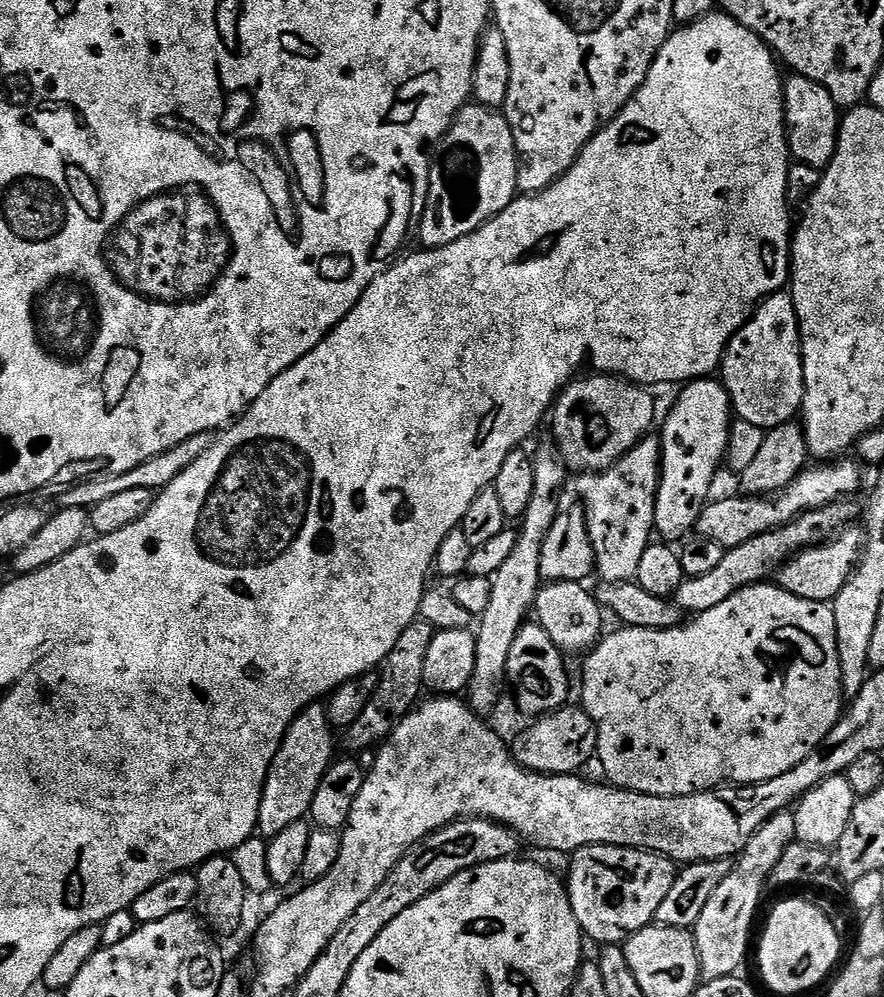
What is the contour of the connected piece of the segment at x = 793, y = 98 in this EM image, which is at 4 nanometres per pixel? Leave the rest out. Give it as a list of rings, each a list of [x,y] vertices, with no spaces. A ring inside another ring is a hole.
[[[799,74],[789,77],[784,85],[784,119],[788,129],[788,151],[795,163],[797,160],[808,168],[823,170],[836,153],[836,143],[840,137],[841,109],[834,102],[830,90],[826,90],[826,86]]]

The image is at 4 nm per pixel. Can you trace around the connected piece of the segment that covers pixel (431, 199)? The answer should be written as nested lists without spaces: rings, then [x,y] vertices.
[[[469,102],[460,109],[442,137],[444,153],[431,161],[424,217],[419,217],[420,240],[424,248],[441,248],[466,238],[488,220],[494,219],[516,199],[518,157],[508,119],[485,104]]]

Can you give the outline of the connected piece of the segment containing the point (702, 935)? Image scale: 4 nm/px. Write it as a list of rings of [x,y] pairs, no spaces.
[[[785,810],[769,818],[737,856],[730,874],[710,894],[698,922],[692,927],[701,964],[701,977],[704,980],[732,976],[740,970],[748,950],[750,932],[764,890],[764,882],[766,884],[771,879],[774,867],[781,861],[786,846],[792,844],[795,837],[796,818],[791,811]]]

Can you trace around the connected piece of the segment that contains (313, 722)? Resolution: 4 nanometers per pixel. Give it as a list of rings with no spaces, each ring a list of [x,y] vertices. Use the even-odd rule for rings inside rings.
[[[323,703],[311,704],[296,715],[286,730],[278,754],[268,767],[268,777],[264,779],[264,793],[256,823],[261,837],[271,838],[282,834],[286,826],[294,826],[294,822],[305,819],[311,813],[314,790],[318,790],[318,782],[322,782],[326,770],[334,763],[332,735],[334,729]]]

